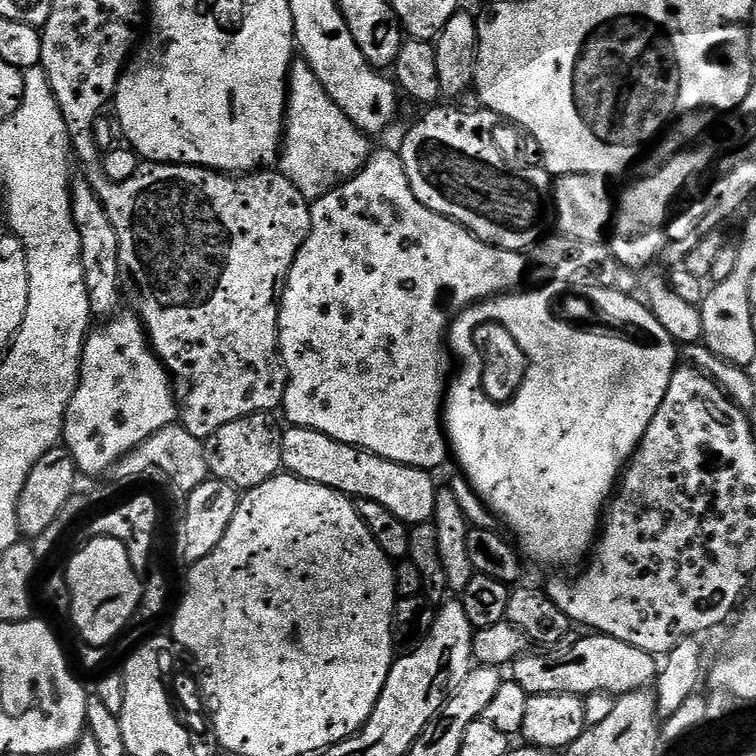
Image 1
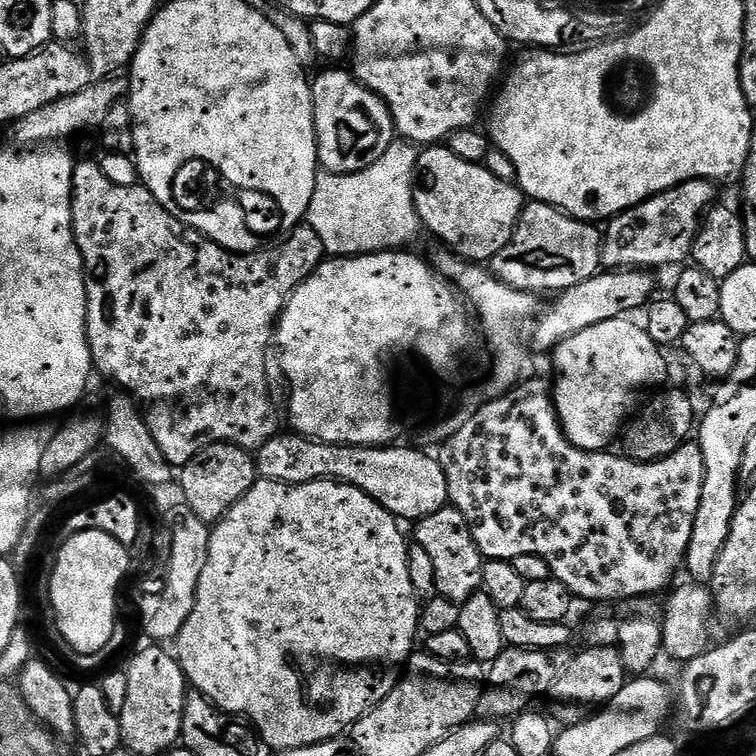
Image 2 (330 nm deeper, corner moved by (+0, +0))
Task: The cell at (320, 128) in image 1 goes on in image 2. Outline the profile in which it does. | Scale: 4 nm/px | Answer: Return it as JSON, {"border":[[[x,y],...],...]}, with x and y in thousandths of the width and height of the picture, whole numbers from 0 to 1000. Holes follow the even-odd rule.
{"border":[[[521,188],[511,204],[484,225],[468,230],[425,226],[419,231],[405,295],[426,315],[426,325],[435,340],[534,331],[554,315],[558,298],[545,255],[552,205],[552,192]]]}

